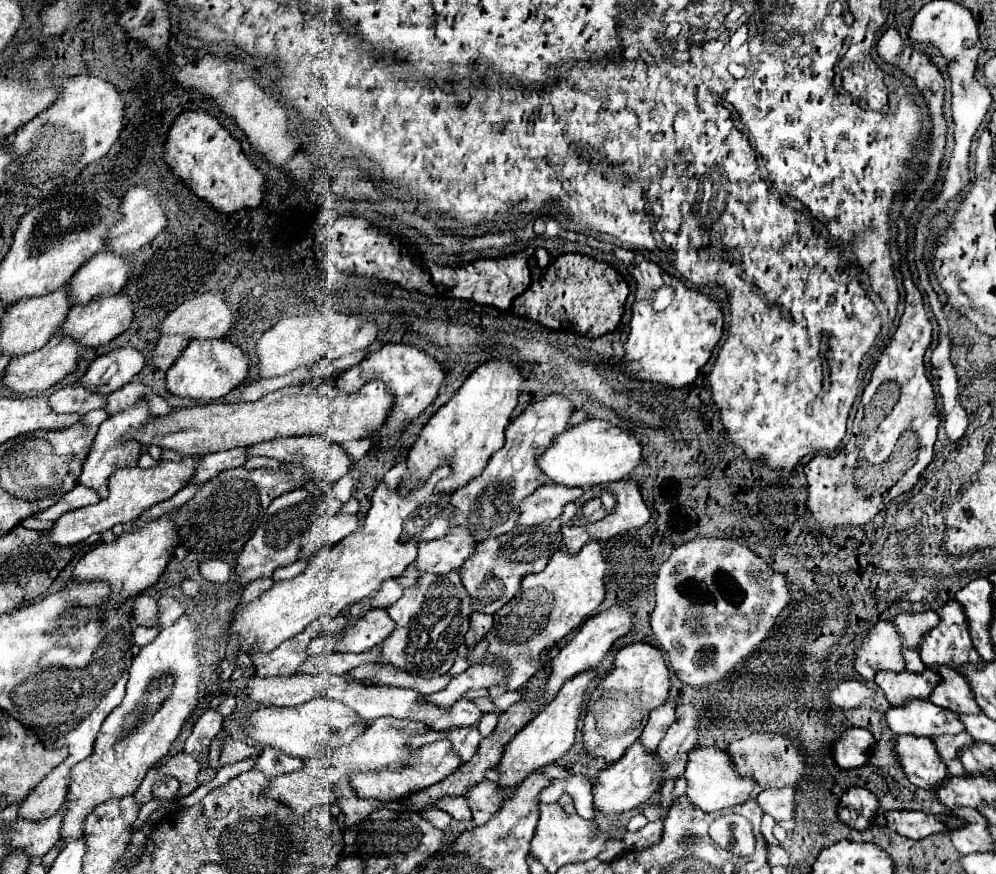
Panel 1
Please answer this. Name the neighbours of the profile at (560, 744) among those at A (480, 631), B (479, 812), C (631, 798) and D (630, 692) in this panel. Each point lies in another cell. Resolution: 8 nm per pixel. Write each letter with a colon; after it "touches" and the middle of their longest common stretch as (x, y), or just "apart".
A: apart
B: touches (504, 786)
C: apart
D: touches (584, 703)

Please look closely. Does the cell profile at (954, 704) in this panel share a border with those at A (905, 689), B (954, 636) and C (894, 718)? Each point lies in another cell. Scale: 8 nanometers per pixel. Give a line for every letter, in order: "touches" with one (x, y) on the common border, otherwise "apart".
A: touches (938, 683)
B: touches (947, 667)
C: touches (943, 707)

